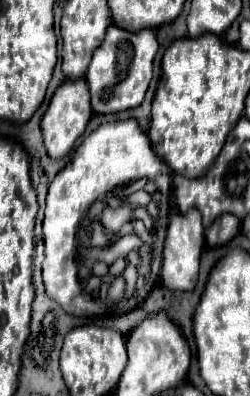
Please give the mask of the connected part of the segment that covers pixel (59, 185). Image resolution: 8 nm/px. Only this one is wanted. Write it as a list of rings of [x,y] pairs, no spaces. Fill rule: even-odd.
[[[134,118],[112,120],[100,124],[84,142],[76,148],[72,162],[56,174],[48,188],[46,212],[44,212],[44,286],[46,294],[64,306],[68,314],[74,316],[94,316],[94,300],[82,296],[82,288],[78,284],[78,262],[76,262],[76,234],[80,230],[80,222],[90,210],[90,206],[100,200],[106,192],[126,186],[138,178],[152,180],[162,194],[162,220],[168,210],[170,198],[170,182],[172,170],[168,164],[158,158],[152,150],[148,136],[142,132],[140,124]]]

